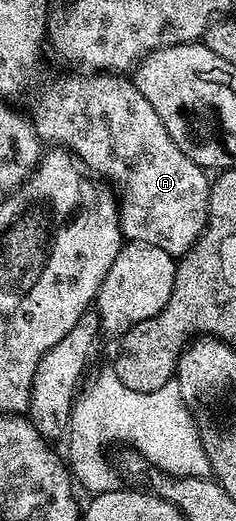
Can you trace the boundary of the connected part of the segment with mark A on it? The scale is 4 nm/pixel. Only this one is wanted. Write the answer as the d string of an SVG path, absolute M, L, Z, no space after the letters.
M104 71L85 76L89 77L65 77L47 86L45 94L33 105L33 124L53 143L68 149L94 178L106 177L110 181L108 184L119 198L121 236L126 242L163 247L175 259L184 257L201 238L209 218L211 177L167 135L163 119L155 115L155 107L143 99L132 80Z

